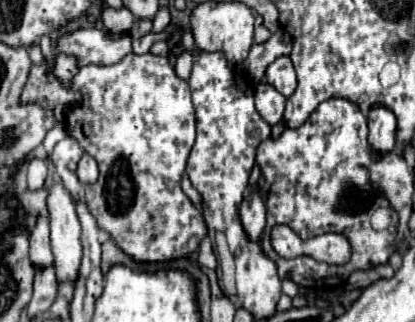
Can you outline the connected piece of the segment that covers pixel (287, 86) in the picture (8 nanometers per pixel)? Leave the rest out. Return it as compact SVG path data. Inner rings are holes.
M279 56L275 62L271 62L267 66L267 82L271 86L275 86L283 96L291 96L295 92L297 86L297 76L295 76L295 68L291 64L289 56Z

